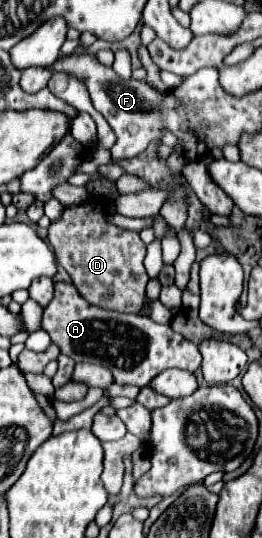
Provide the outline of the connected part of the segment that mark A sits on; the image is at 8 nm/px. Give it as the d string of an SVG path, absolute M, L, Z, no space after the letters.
M70 282L56 284L54 298L44 308L42 330L46 330L52 338L52 342L60 346L62 354L74 358L76 362L90 362L90 364L100 364L100 366L108 368L112 372L116 384L134 384L134 386L142 388L142 386L148 386L152 382L152 378L156 378L156 374L160 374L166 368L184 368L184 370L194 372L202 362L198 346L188 342L180 334L176 334L168 324L152 322L150 318L140 316L140 314L124 314L124 312L112 312L112 310L108 312L104 308L92 306L86 298L82 298L78 294L76 286L72 286Z

